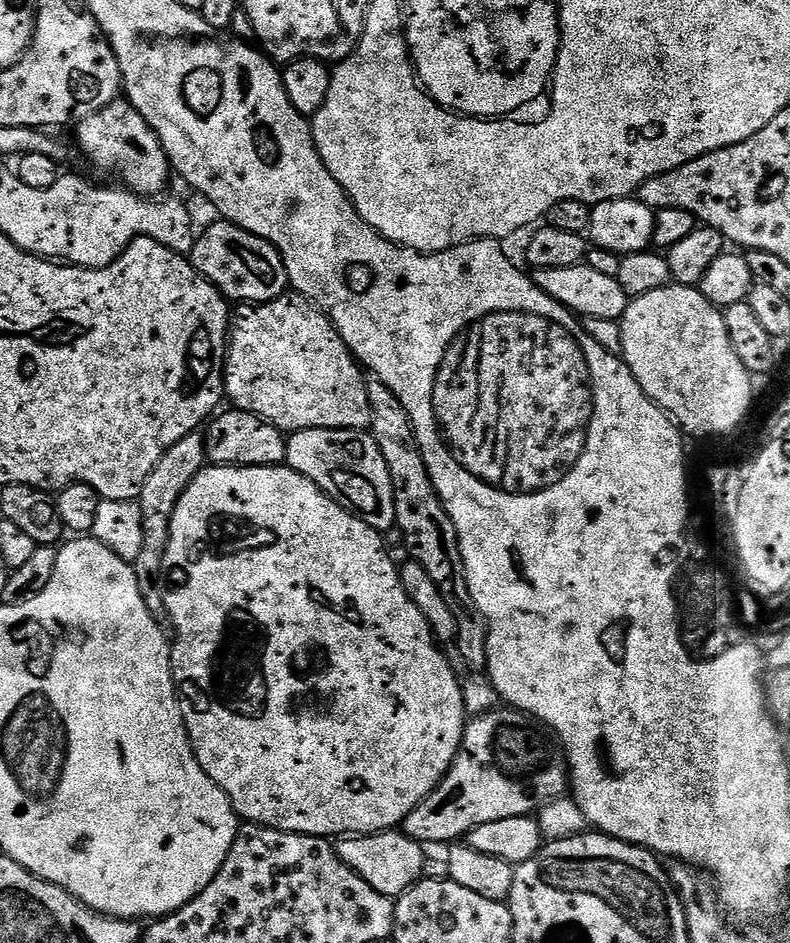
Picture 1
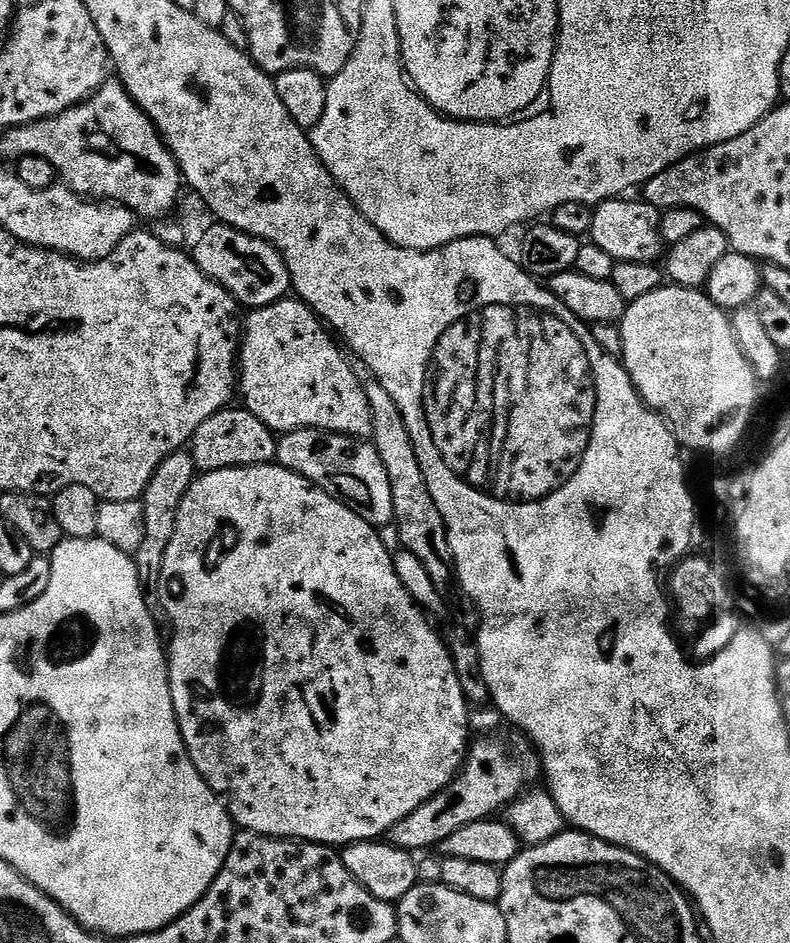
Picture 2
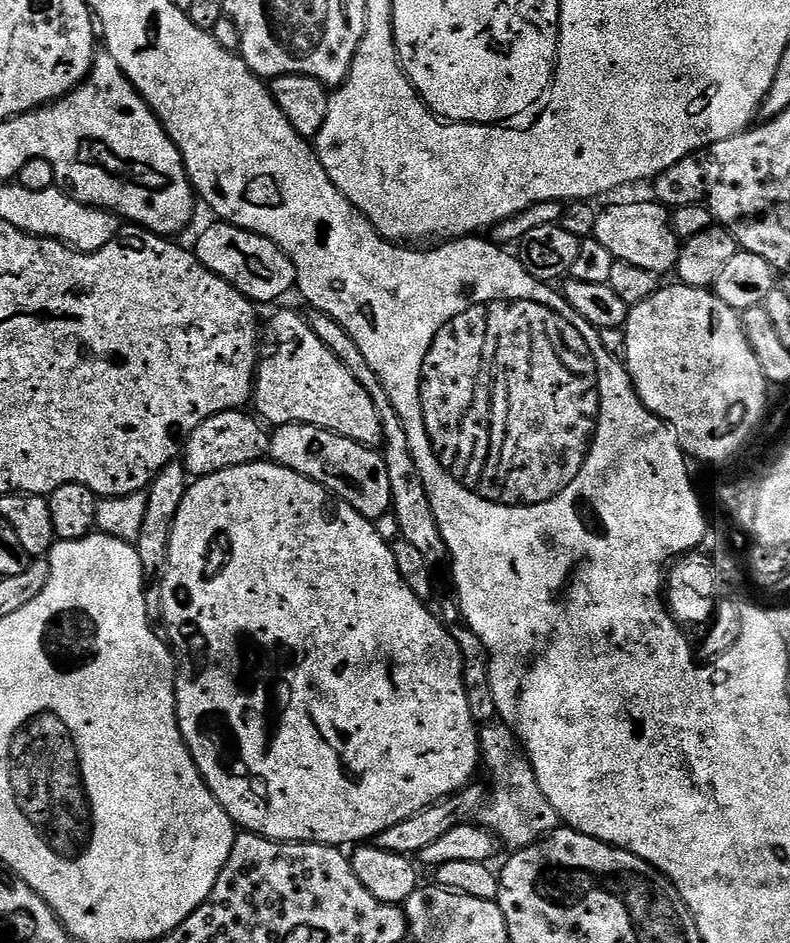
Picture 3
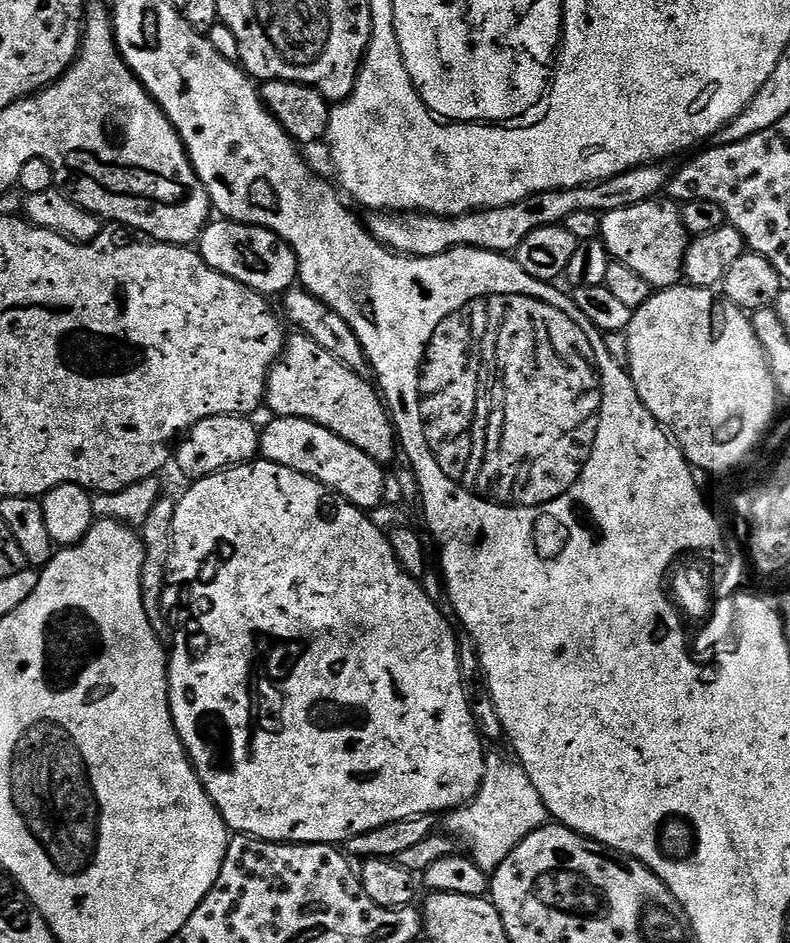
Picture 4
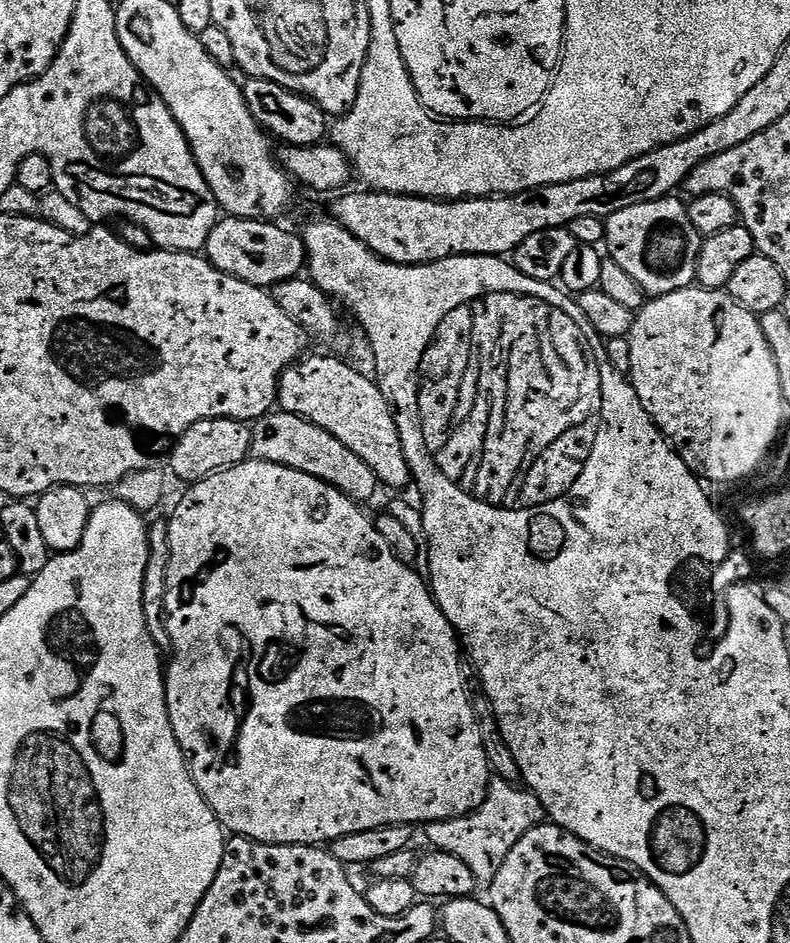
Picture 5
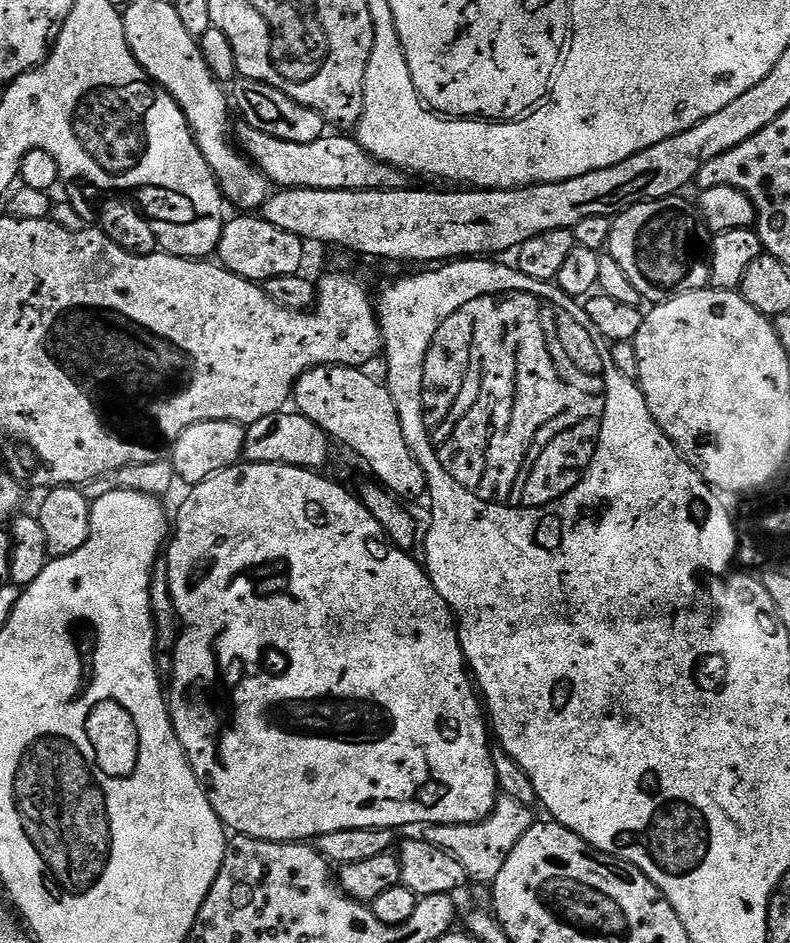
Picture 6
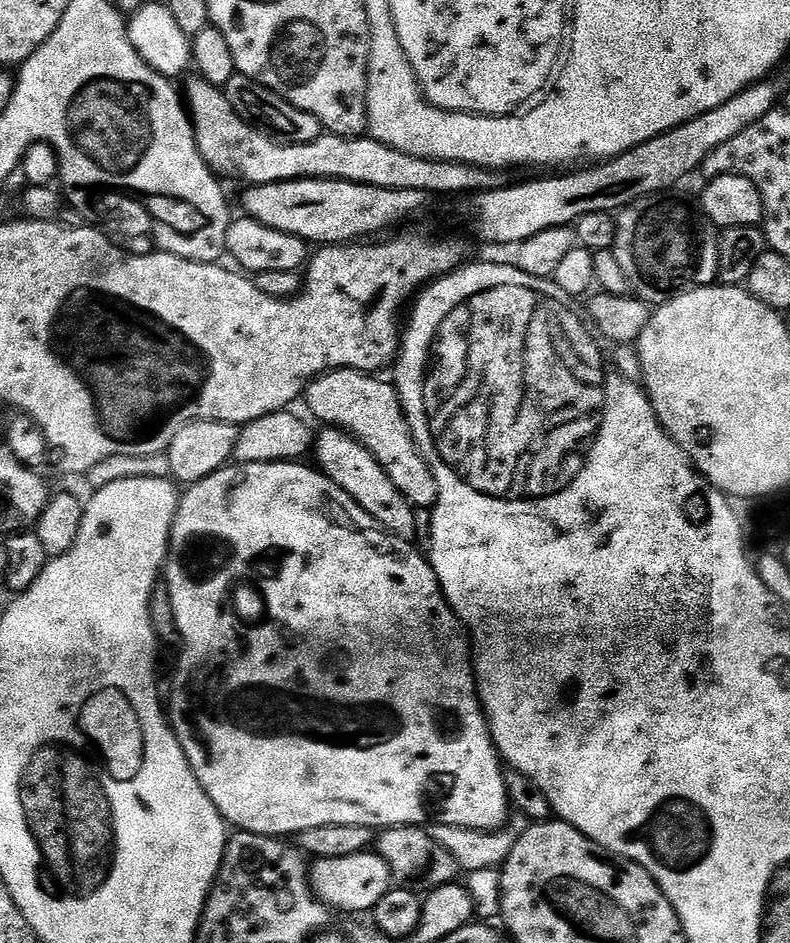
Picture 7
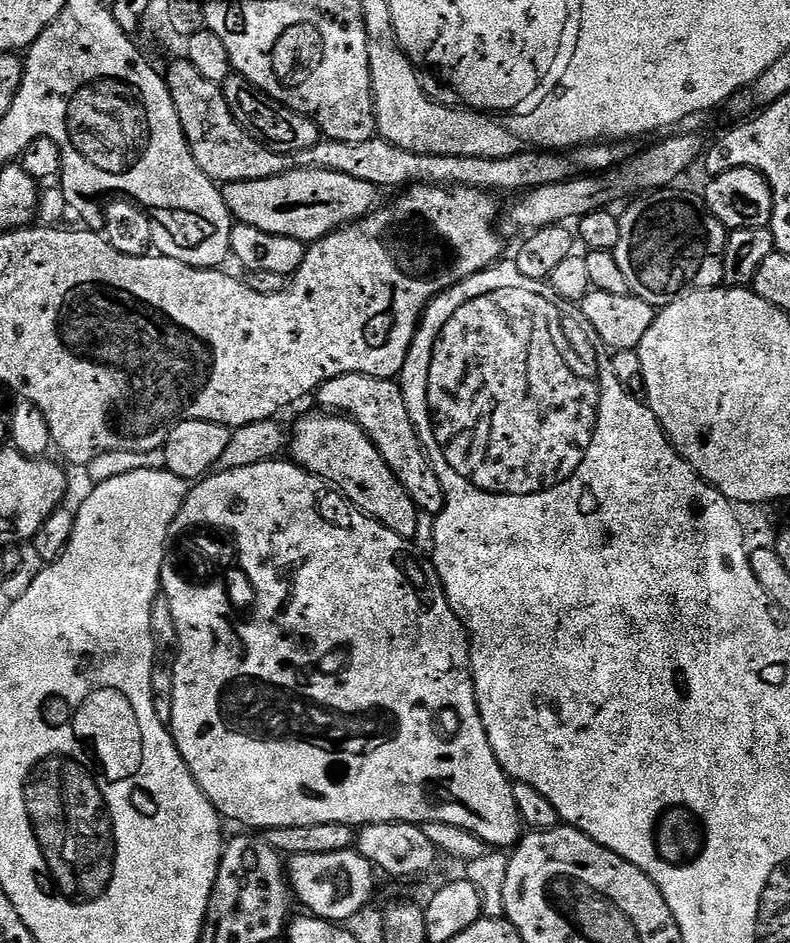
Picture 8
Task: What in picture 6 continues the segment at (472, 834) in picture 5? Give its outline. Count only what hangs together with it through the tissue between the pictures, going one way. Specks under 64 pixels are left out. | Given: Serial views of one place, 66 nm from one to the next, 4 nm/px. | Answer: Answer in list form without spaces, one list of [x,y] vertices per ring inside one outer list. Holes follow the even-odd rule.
[[[501,795],[496,801],[496,808],[485,819],[477,824],[429,824],[423,829],[423,839],[429,840],[443,852],[449,852],[458,858],[462,870],[466,870],[471,883],[491,886],[498,878],[502,866],[506,866],[506,858],[510,858],[510,850],[518,846],[522,834],[530,830],[534,823],[533,809],[514,802],[508,796]]]

